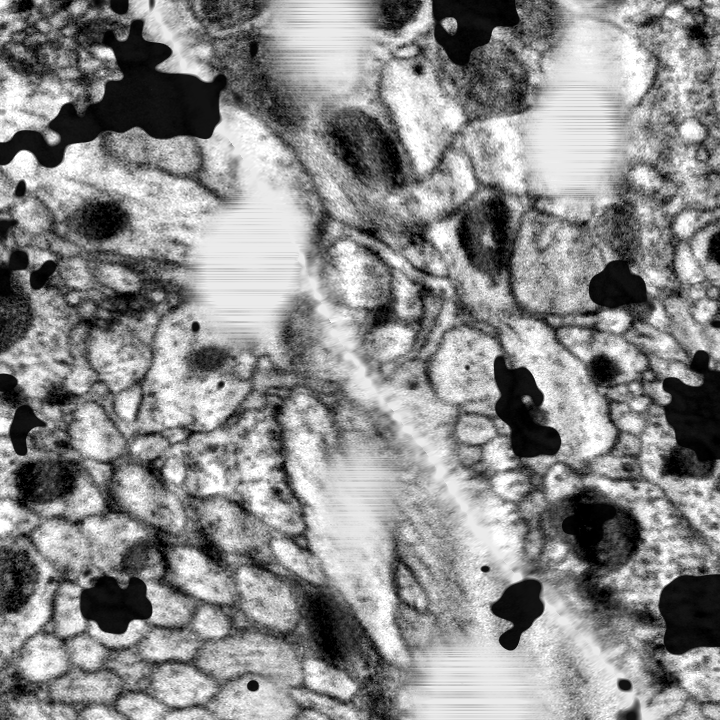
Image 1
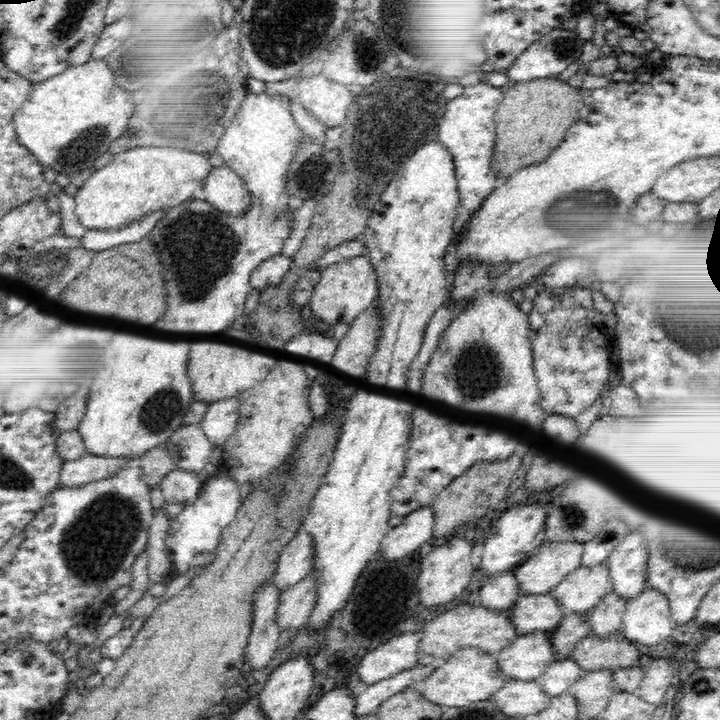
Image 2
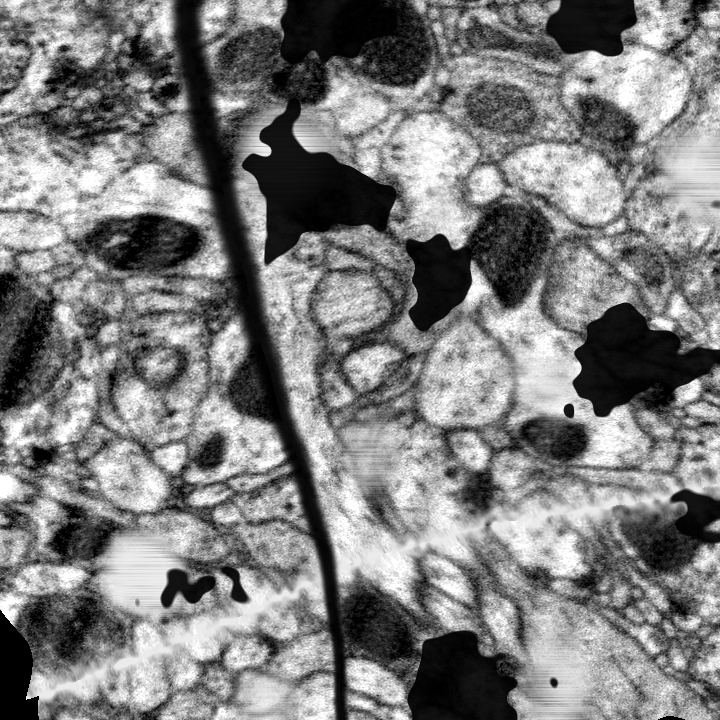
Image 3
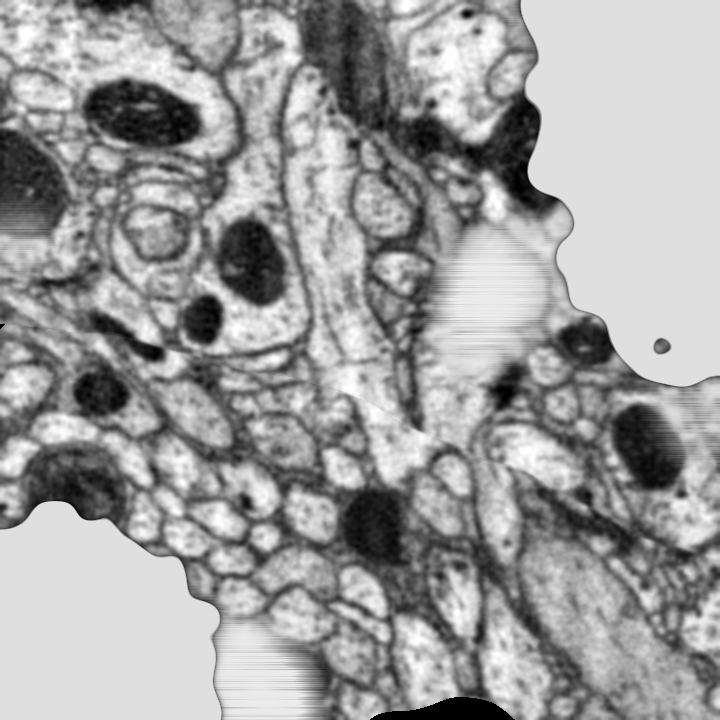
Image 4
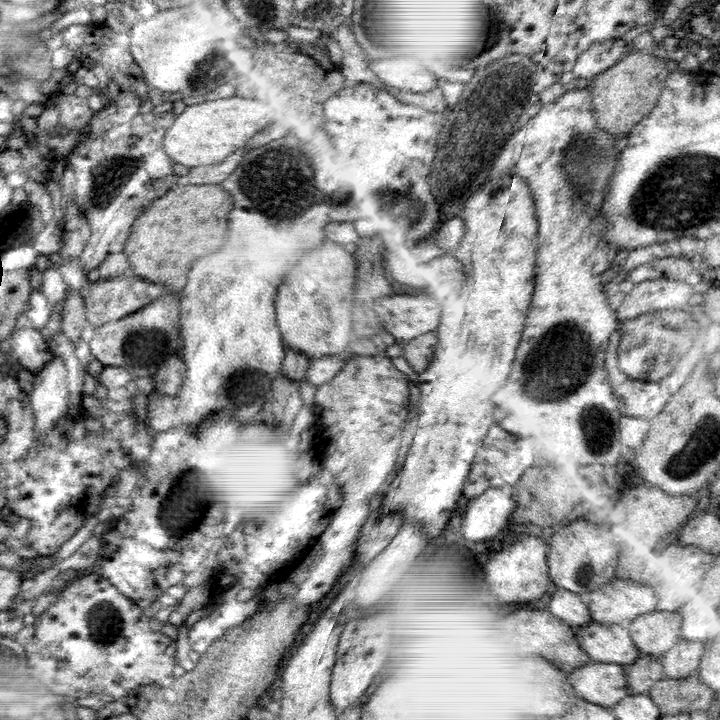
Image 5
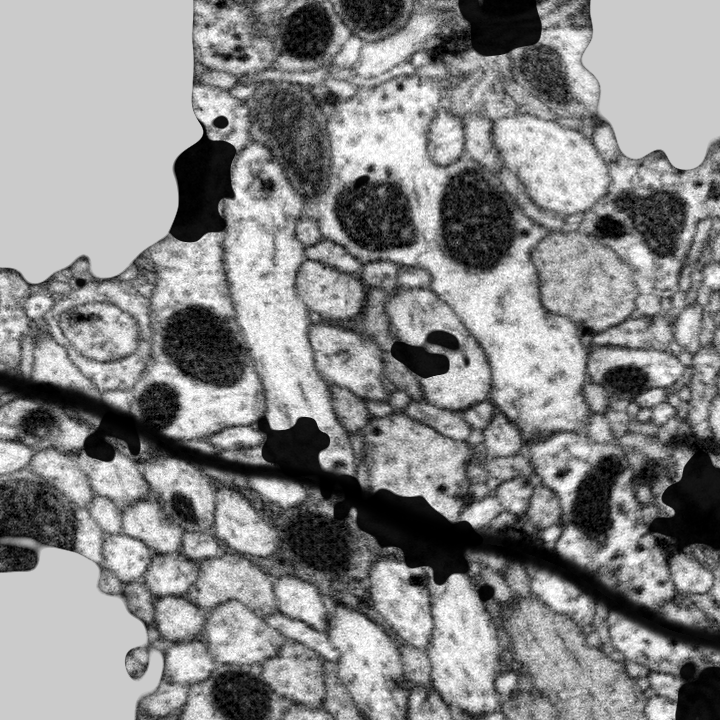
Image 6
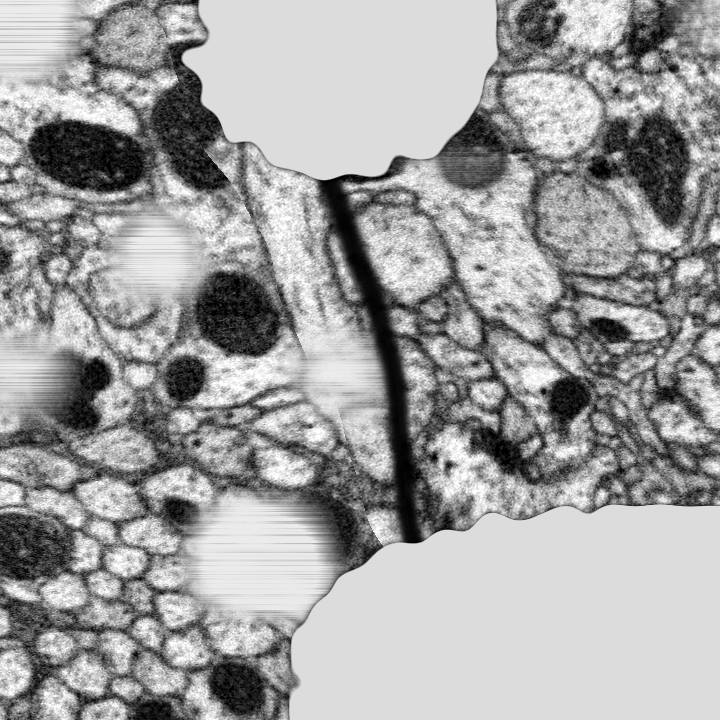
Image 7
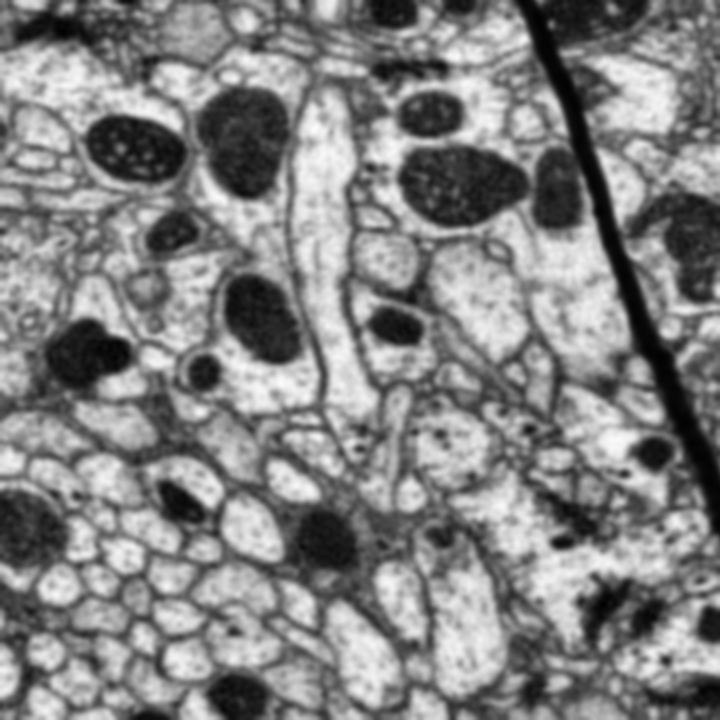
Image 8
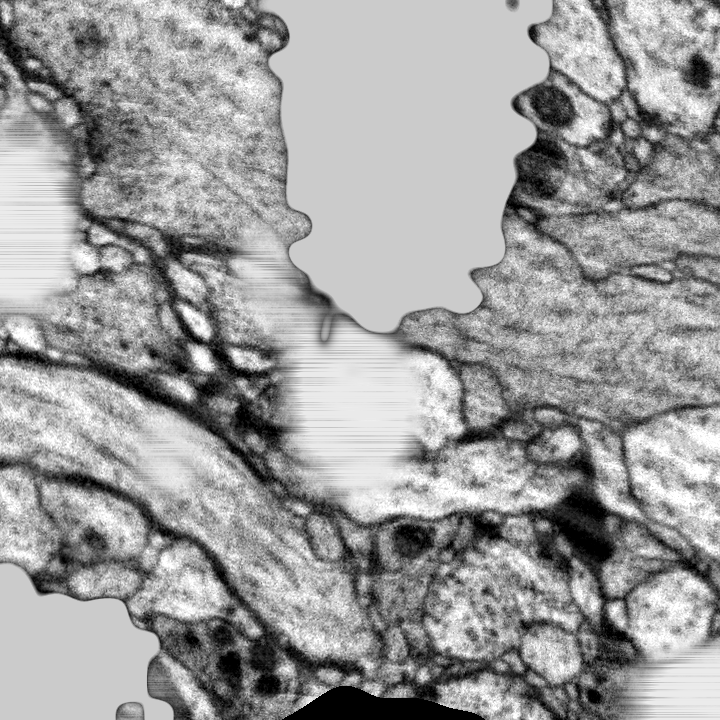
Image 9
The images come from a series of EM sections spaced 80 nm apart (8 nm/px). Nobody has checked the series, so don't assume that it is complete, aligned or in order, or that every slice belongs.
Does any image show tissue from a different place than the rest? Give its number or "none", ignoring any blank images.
9

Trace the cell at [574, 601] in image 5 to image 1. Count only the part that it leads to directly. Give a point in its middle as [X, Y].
[212, 621]

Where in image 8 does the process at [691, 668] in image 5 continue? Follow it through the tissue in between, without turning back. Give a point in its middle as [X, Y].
[101, 582]

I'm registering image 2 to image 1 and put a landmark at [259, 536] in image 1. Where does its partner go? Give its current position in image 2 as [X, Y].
[436, 516]

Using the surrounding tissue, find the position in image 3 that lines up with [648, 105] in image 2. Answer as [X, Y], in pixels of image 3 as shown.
[70, 157]

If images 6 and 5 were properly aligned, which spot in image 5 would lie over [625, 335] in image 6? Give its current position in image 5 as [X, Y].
[138, 297]

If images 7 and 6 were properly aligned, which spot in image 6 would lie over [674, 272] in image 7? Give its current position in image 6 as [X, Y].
[676, 314]

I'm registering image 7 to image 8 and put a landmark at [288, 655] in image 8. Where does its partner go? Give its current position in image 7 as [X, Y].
[278, 642]

